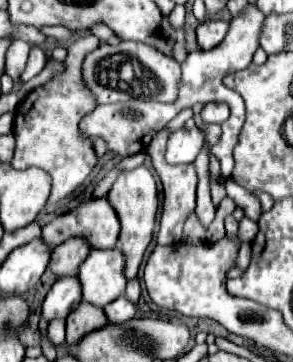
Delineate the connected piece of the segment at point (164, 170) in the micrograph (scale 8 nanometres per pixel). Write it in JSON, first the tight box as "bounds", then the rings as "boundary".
{"bounds":[147,130,197,244],"boundary":[[[161,130],[153,136],[151,144],[147,146],[147,154],[151,156],[153,160],[153,168],[155,172],[159,174],[161,178],[161,184],[163,184],[163,194],[165,194],[165,200],[163,200],[163,212],[161,212],[161,222],[159,222],[159,236],[157,236],[157,244],[173,244],[173,242],[179,242],[181,240],[181,234],[183,234],[183,224],[185,224],[185,218],[189,212],[195,210],[195,188],[197,188],[197,172],[195,172],[195,166],[193,164],[167,164],[167,160],[163,158],[165,156],[165,142],[167,142],[167,132]]]}

